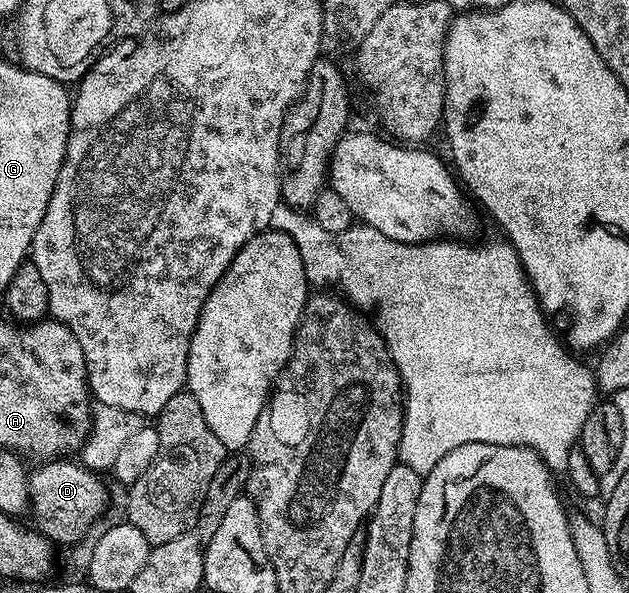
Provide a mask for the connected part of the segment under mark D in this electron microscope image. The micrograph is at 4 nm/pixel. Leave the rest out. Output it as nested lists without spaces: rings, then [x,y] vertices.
[[[47,460],[39,466],[29,478],[31,487],[31,502],[33,503],[33,514],[40,518],[38,529],[52,543],[71,542],[75,544],[80,541],[79,538],[103,513],[107,510],[107,486],[102,482],[100,475],[96,471],[87,469],[86,466],[75,460]]]

